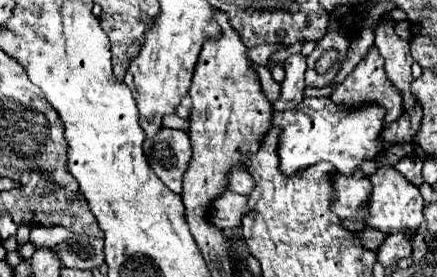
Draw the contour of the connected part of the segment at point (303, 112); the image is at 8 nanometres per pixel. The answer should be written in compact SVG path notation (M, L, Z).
M305 98L297 110L275 112L273 126L281 128L277 152L283 174L293 176L309 164L327 160L337 168L337 172L351 176L361 166L361 162L373 160L381 152L385 108L373 102L361 104L361 108L349 108L345 104L335 104L331 98Z

